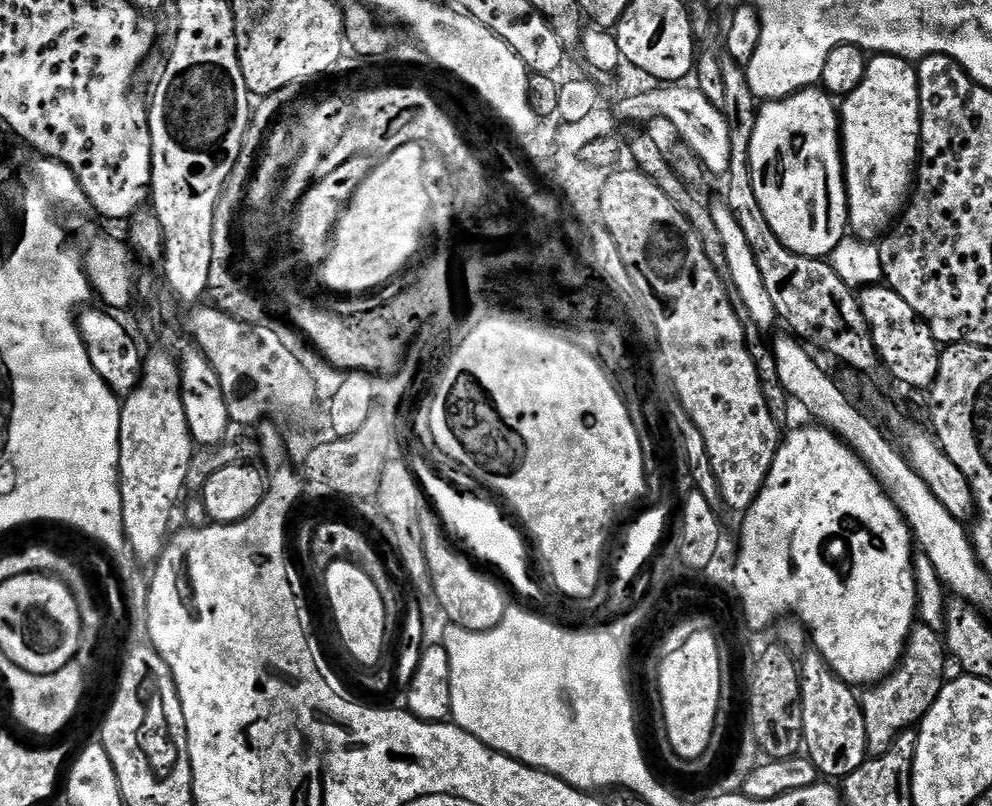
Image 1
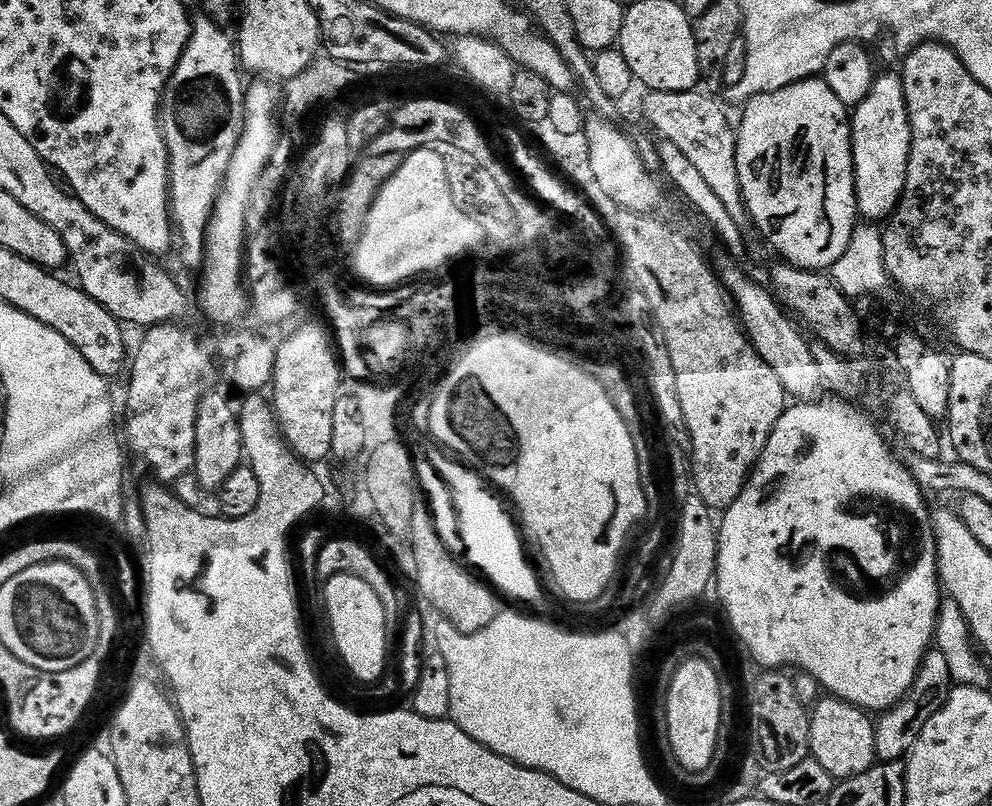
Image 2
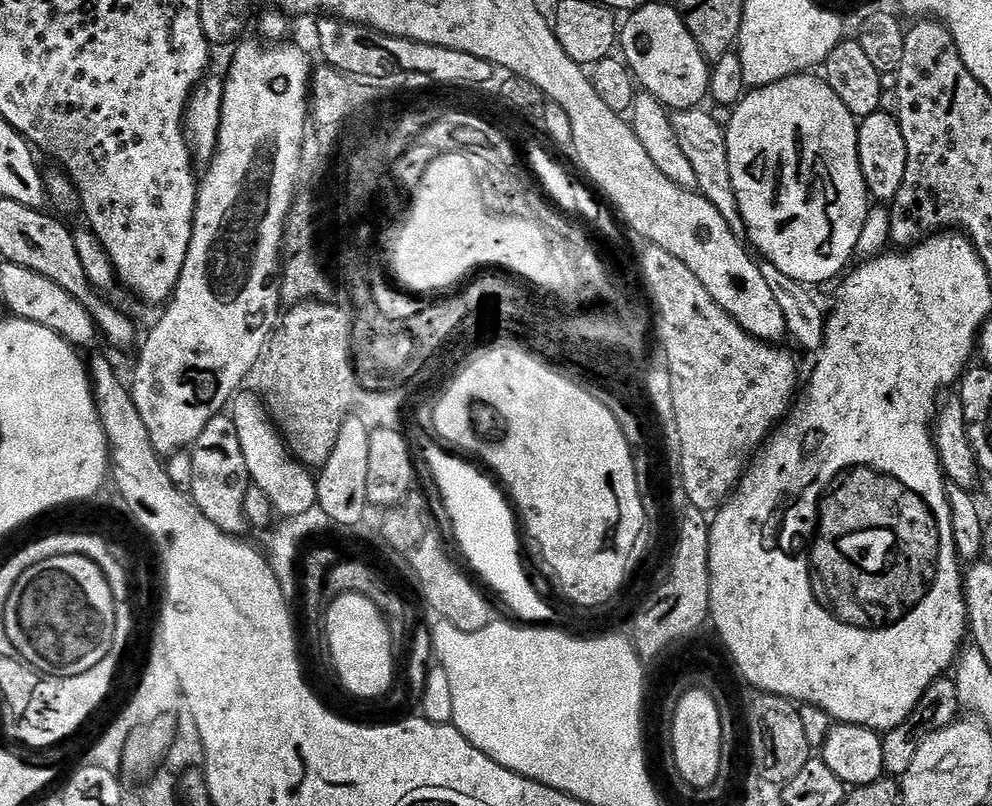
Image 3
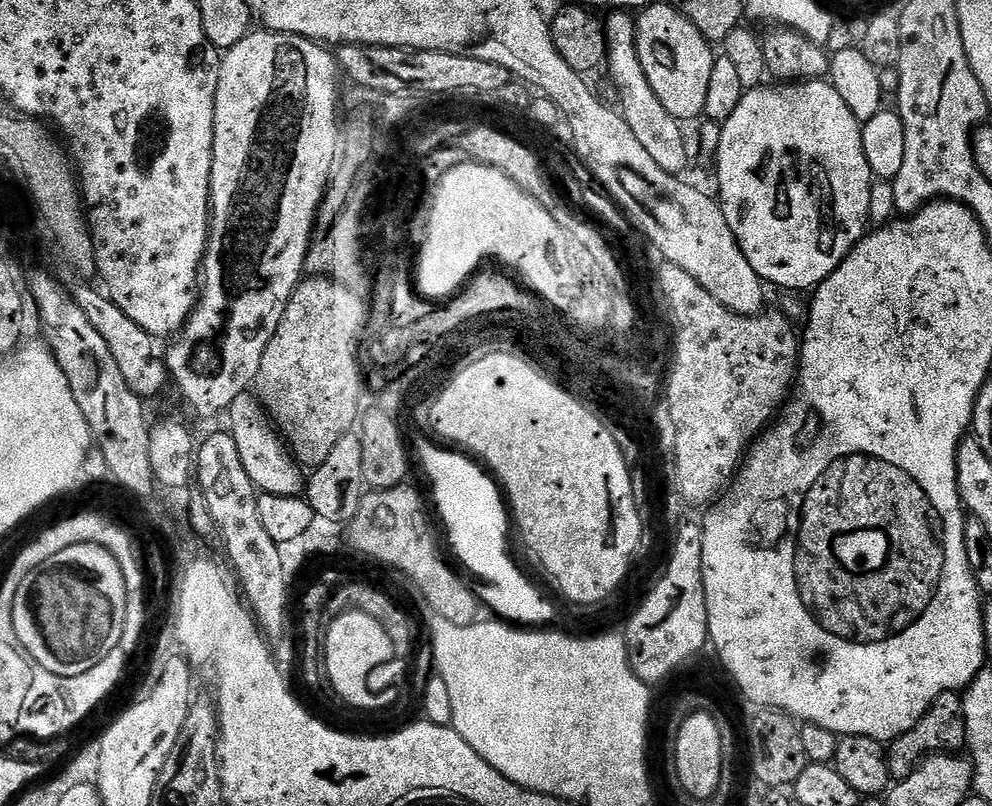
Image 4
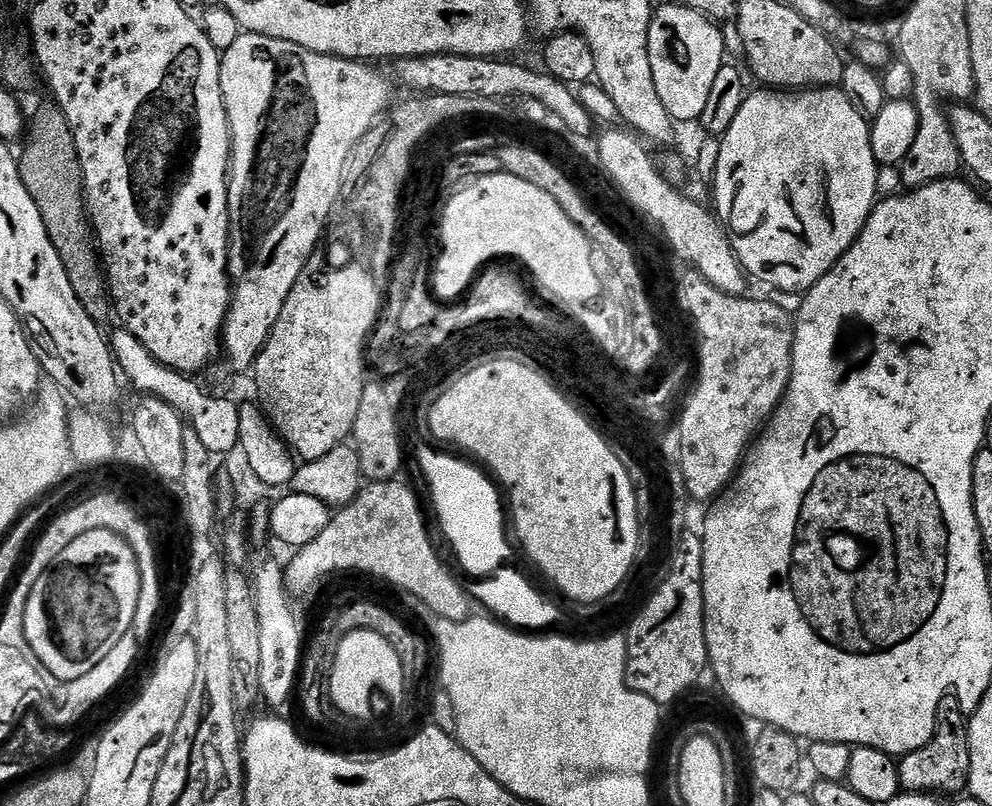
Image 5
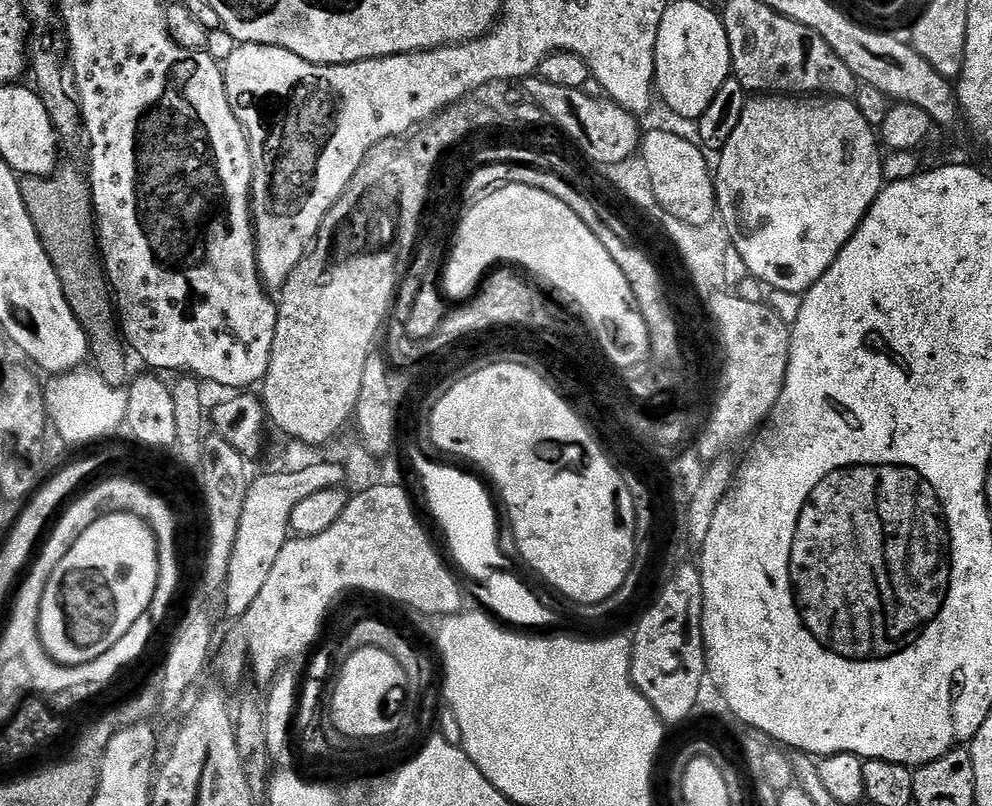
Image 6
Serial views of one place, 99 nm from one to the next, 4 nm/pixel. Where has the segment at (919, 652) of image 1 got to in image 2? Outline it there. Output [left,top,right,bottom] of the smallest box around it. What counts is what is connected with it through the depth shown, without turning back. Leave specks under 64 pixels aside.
[874,650,954,764]

